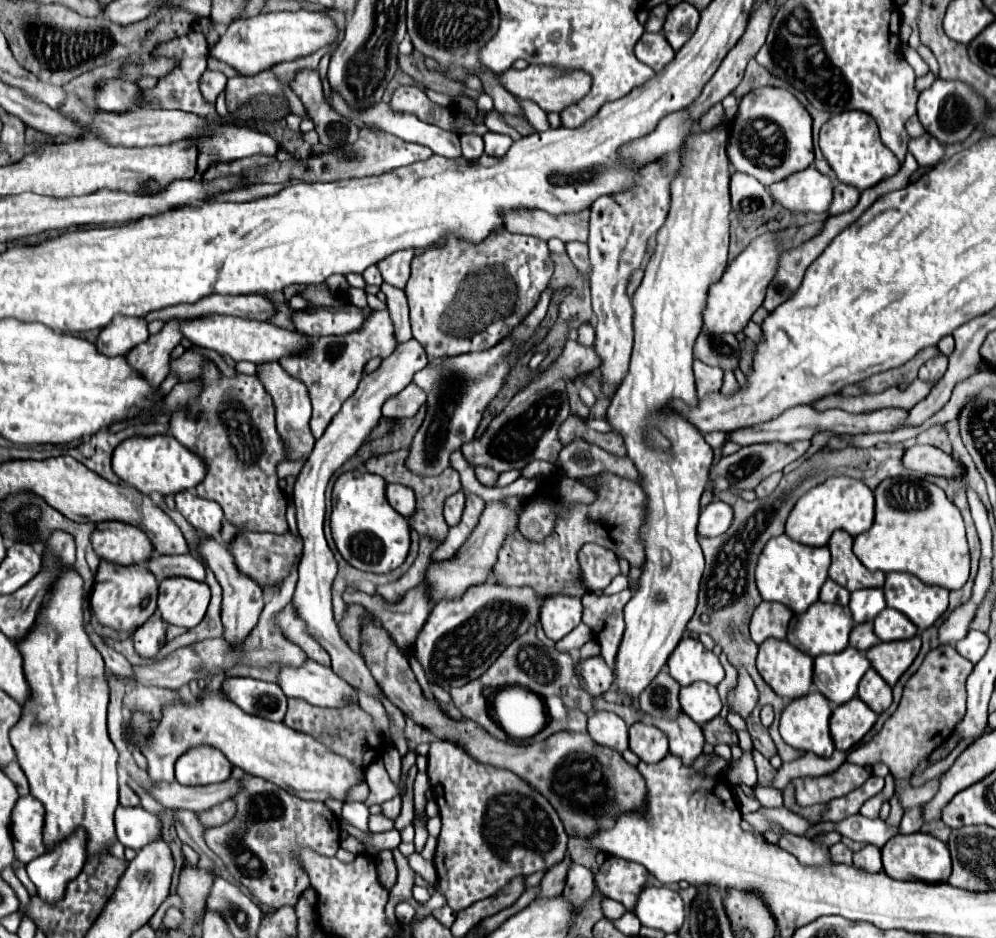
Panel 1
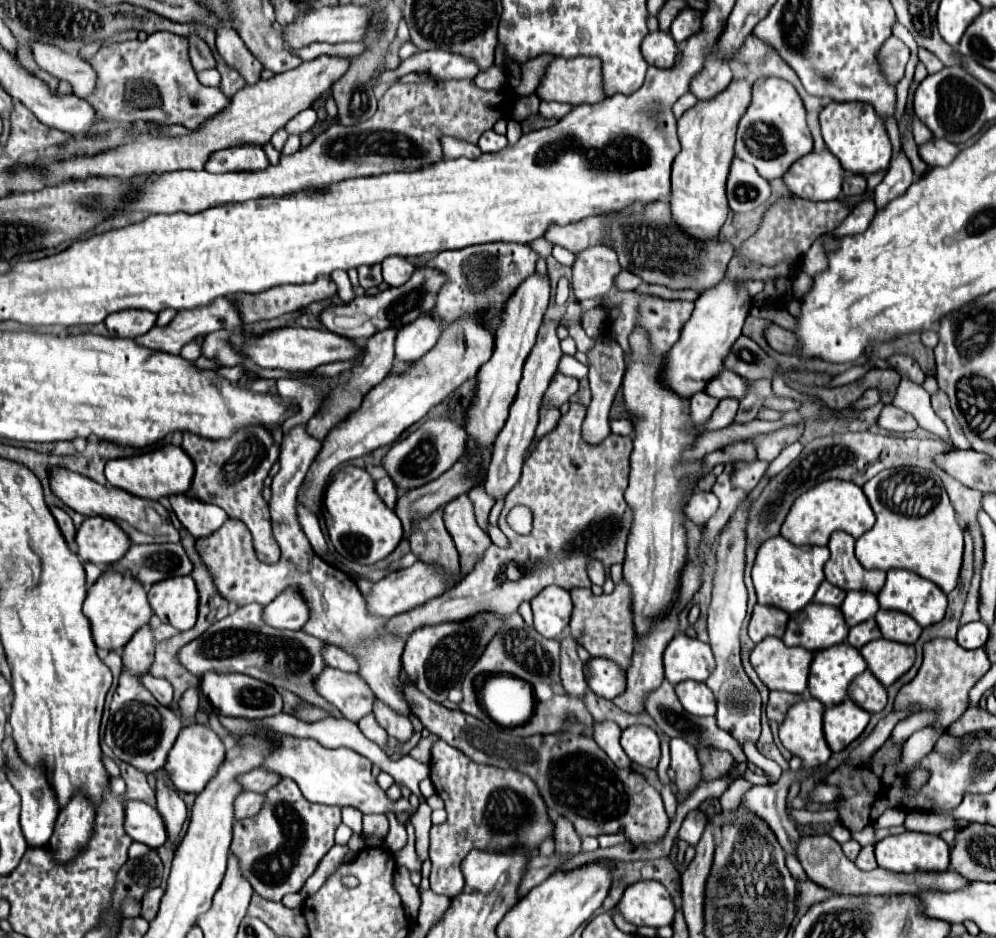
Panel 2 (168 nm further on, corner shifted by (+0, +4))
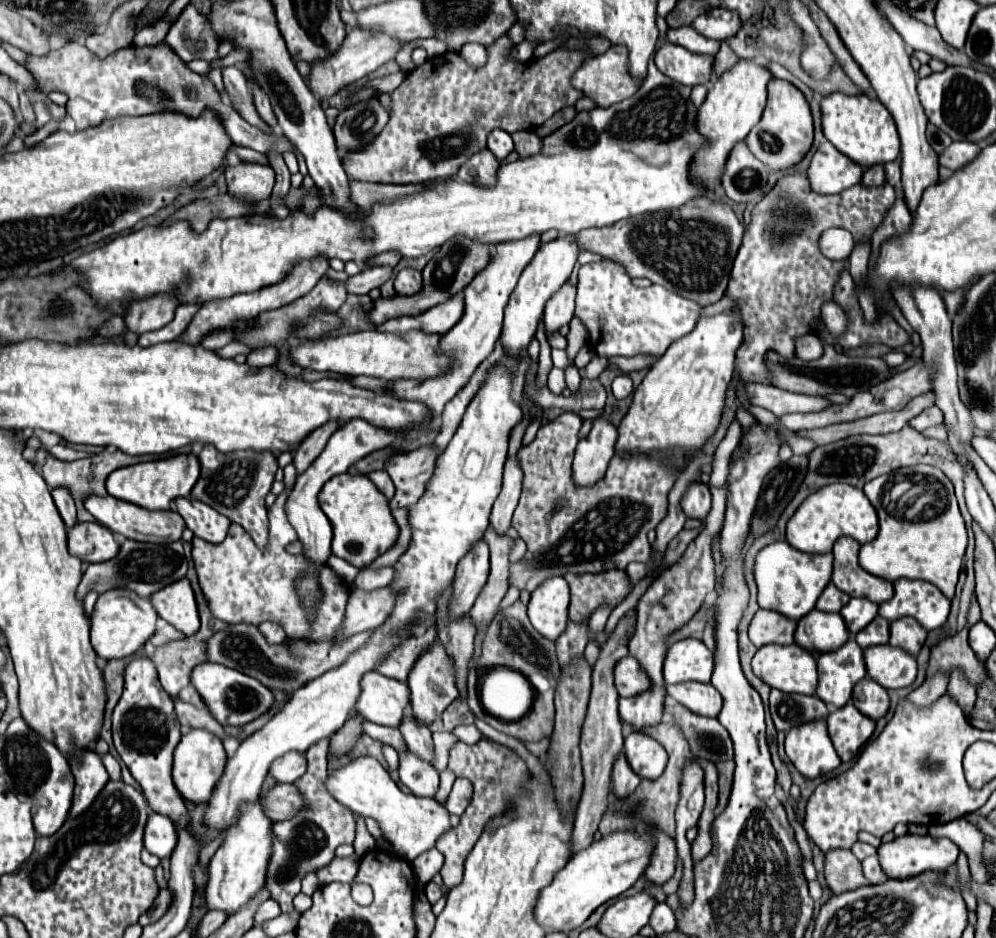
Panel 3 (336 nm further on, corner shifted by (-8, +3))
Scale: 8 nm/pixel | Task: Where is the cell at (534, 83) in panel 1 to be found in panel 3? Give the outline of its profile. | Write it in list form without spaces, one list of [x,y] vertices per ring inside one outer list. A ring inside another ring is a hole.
[[[612,45],[606,53],[596,55],[594,59],[586,59],[572,75],[570,79],[572,87],[584,93],[584,97],[590,97],[598,107],[610,107],[622,99],[628,99],[634,95],[634,91],[640,87],[640,81],[630,79],[630,73],[626,71],[626,49]]]

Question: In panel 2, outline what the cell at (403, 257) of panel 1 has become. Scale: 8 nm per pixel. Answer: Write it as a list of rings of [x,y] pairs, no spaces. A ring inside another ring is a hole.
[[[390,256],[382,262],[382,276],[384,276],[384,282],[390,286],[402,286],[404,282],[410,280],[412,272],[414,272],[414,264],[408,262],[406,258]]]

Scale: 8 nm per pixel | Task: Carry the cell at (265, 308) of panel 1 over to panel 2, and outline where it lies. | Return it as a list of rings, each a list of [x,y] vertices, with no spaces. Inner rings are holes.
[[[326,274],[326,278],[318,278],[318,282],[302,284],[302,286],[276,286],[258,294],[232,294],[236,300],[244,322],[272,320],[286,312],[294,312],[306,308],[312,302],[326,300],[336,294],[334,280]]]

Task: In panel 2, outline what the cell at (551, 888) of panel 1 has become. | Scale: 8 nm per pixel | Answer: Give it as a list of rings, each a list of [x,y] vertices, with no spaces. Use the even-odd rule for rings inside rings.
[[[562,816],[556,818],[554,842],[556,842],[556,852],[560,852],[560,854],[578,854],[580,852],[580,838],[568,818],[562,818]]]

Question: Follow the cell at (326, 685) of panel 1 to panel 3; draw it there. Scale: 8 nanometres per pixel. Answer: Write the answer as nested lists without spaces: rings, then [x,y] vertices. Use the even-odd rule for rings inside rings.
[[[368,671],[362,677],[362,693],[354,709],[372,723],[398,727],[408,703],[410,689],[404,683]]]

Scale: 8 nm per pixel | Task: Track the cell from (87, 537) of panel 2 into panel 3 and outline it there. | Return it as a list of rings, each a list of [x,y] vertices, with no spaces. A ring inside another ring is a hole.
[[[78,523],[68,529],[68,551],[88,563],[100,563],[118,555],[120,543],[114,533],[100,523]]]

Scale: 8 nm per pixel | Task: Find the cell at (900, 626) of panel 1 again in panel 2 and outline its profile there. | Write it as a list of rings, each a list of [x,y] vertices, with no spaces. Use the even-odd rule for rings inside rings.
[[[880,610],[876,614],[876,622],[886,640],[894,640],[900,644],[914,644],[922,632],[922,628],[914,622],[914,618],[902,614],[902,612]]]

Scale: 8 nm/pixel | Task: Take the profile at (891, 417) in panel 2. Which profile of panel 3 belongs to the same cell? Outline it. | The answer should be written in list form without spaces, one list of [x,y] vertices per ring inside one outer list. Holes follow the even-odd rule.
[[[928,407],[920,415],[916,415],[914,419],[910,419],[908,425],[912,429],[916,429],[916,431],[924,431],[924,429],[928,429],[932,425],[942,425],[942,421],[944,421],[942,411],[938,411],[938,407]]]

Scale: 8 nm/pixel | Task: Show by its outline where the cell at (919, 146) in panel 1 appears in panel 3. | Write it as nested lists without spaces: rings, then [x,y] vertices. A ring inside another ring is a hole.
[[[954,141],[946,151],[938,155],[938,161],[942,167],[948,167],[952,171],[964,167],[968,161],[972,161],[980,153],[980,147],[976,143],[958,143]]]

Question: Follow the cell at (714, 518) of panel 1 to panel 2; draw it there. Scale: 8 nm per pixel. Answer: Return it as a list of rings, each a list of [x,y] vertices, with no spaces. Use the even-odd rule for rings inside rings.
[[[696,490],[690,496],[690,502],[686,502],[686,518],[690,518],[694,524],[700,526],[704,526],[716,510],[718,510],[718,498],[712,492]]]

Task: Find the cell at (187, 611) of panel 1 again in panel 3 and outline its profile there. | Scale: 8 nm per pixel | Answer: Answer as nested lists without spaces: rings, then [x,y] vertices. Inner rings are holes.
[[[188,579],[166,585],[158,593],[154,593],[150,601],[158,615],[184,635],[194,635],[200,629],[198,605]]]

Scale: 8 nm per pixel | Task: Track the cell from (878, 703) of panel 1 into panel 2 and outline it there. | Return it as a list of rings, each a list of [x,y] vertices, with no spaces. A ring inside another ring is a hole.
[[[864,670],[858,678],[854,678],[854,682],[850,682],[848,698],[870,714],[882,712],[886,706],[886,688],[874,678],[870,670]]]

